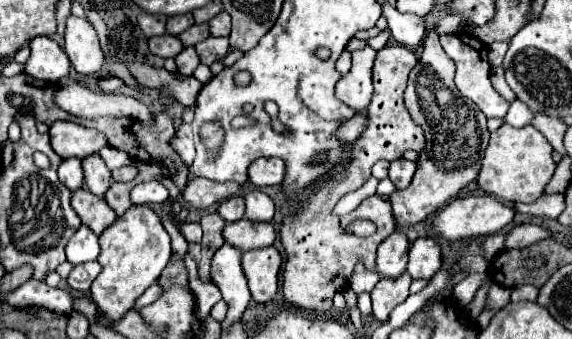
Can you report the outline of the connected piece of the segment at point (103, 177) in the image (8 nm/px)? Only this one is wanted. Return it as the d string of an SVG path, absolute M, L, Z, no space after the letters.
M97 153L85 157L83 159L83 171L85 171L85 187L91 193L103 197L105 191L111 187L111 171L105 165L103 157Z

